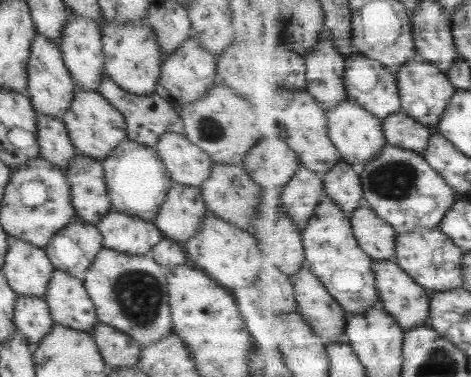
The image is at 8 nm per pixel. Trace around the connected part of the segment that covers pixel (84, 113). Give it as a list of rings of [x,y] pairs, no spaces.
[[[75,88],[74,99],[62,121],[67,127],[76,153],[101,162],[127,136],[124,116],[95,90]]]

